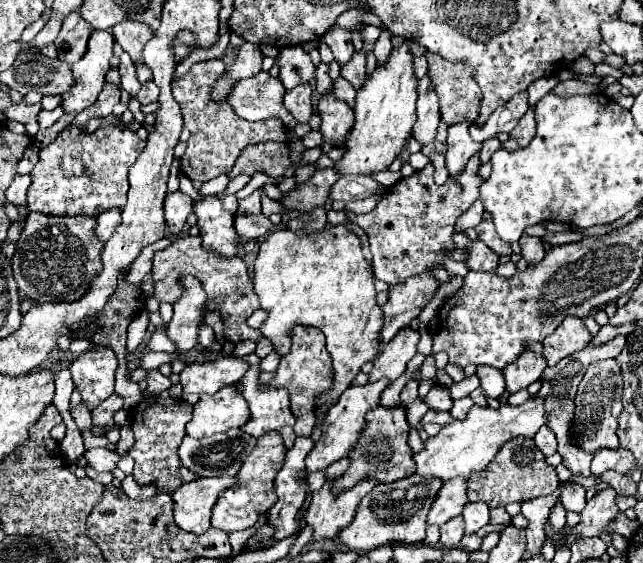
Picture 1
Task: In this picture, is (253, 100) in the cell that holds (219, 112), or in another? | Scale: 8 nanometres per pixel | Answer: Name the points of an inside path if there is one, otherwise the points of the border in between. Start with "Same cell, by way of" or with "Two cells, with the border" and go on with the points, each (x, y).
Two cells, with the border (227, 101), (229, 107), (232, 107), (233, 113), (236, 113), (241, 119), (255, 122), (267, 120), (268, 118), (279, 118), (283, 120), (285, 125)

